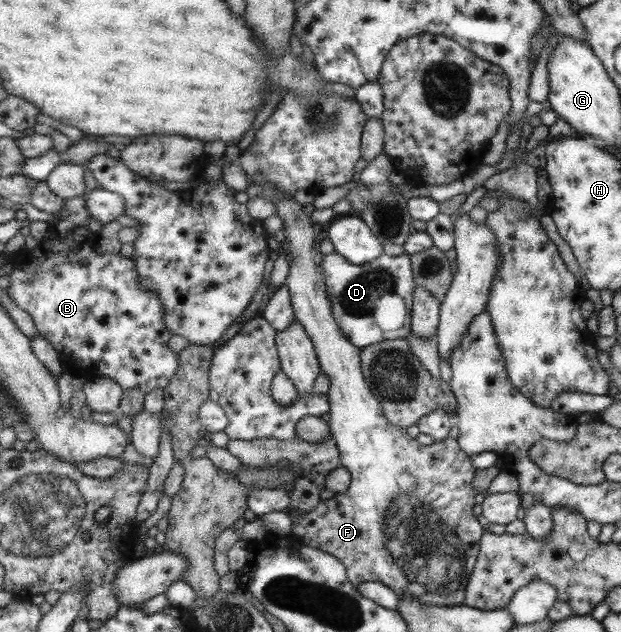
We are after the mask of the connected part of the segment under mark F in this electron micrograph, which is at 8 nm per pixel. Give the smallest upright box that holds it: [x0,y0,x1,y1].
[273,197,484,606]

